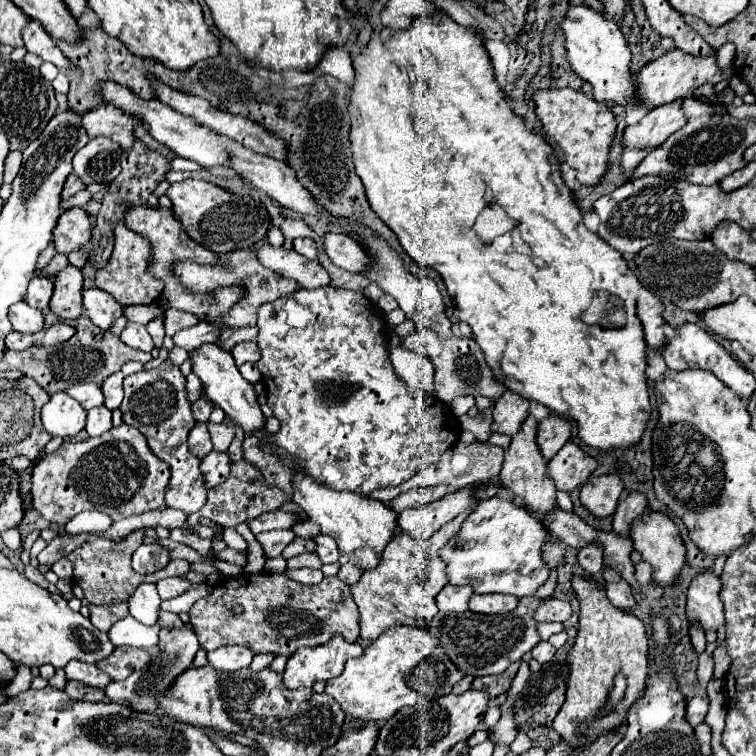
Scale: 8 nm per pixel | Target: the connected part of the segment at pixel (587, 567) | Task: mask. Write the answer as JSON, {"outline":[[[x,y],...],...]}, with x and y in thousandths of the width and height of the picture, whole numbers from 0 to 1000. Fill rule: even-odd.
{"outline":[[[786,720],[772,722],[765,730],[762,741],[765,741],[765,749],[775,757],[775,762],[783,762],[783,765],[791,765],[794,762],[794,751],[799,746],[796,746],[796,728],[791,722],[786,722]]]}

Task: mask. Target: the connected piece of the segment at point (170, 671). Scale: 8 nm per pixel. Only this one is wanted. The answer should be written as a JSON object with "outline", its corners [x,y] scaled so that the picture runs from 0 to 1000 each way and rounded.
{"outline":[[[241,831],[241,833],[212,833],[212,857],[214,857],[214,868],[209,873],[204,873],[196,884],[185,886],[185,889],[175,889],[175,894],[169,894],[161,902],[146,902],[138,915],[148,929],[167,929],[172,937],[188,939],[188,942],[209,942],[206,937],[206,926],[201,926],[201,921],[209,921],[209,915],[217,915],[217,910],[222,910],[220,905],[228,905],[228,899],[243,889],[246,884],[251,884],[254,870],[262,860],[262,844],[254,833]]]}

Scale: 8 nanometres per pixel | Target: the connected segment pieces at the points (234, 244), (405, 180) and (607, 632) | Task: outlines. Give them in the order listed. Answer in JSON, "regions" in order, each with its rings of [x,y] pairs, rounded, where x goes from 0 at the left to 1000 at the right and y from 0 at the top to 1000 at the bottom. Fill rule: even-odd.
{"regions":[[[[249,235],[228,243],[220,259],[228,265],[230,288],[241,296],[243,307],[280,333],[302,336],[317,328],[331,328],[352,315],[352,272],[328,257],[310,257],[272,238]]],[[[590,19],[556,21],[542,40],[524,42],[524,40],[508,37],[500,50],[492,50],[487,56],[484,66],[479,66],[479,71],[471,77],[468,90],[471,90],[471,108],[468,108],[468,119],[466,119],[463,138],[460,138],[460,146],[466,153],[463,185],[466,185],[466,204],[468,204],[471,228],[479,235],[479,243],[484,249],[487,267],[492,270],[495,280],[524,307],[534,331],[558,354],[574,354],[582,360],[582,365],[590,373],[593,389],[601,397],[601,418],[624,434],[627,450],[632,452],[632,458],[643,468],[643,479],[651,487],[653,500],[690,505],[690,516],[688,516],[690,526],[720,534],[733,548],[749,548],[751,553],[762,556],[765,579],[775,590],[783,590],[791,595],[815,595],[815,593],[841,590],[849,582],[849,574],[857,563],[860,542],[862,542],[860,524],[857,524],[857,503],[854,503],[857,455],[852,450],[849,426],[841,415],[841,397],[844,397],[844,386],[849,384],[849,378],[844,378],[844,384],[839,384],[839,373],[844,373],[844,368],[831,357],[828,347],[823,344],[823,336],[770,296],[770,283],[757,265],[754,249],[741,235],[741,220],[738,220],[735,209],[730,206],[730,196],[720,188],[720,183],[714,177],[698,175],[693,167],[693,159],[688,153],[683,153],[677,148],[677,143],[672,140],[667,122],[661,119],[661,114],[656,108],[646,69],[640,66],[635,48],[619,37],[606,34]],[[651,265],[656,265],[656,270],[661,270],[667,275],[667,280],[677,291],[683,291],[683,299],[675,307],[669,307],[643,323],[627,310],[624,296],[630,294],[632,280]],[[788,386],[804,386],[810,392],[817,392],[817,397],[825,402],[828,426],[823,434],[780,431],[767,423],[765,415],[770,415],[783,402]]],[[[759,762],[757,775],[767,794],[767,828],[762,852],[751,865],[754,894],[749,910],[749,929],[733,950],[730,960],[738,968],[738,974],[749,979],[757,989],[772,992],[794,974],[823,963],[833,934],[852,921],[852,910],[857,902],[857,847],[852,839],[849,820],[825,807],[812,804],[799,788],[799,780],[791,770],[778,770],[770,762]],[[815,892],[825,892],[831,902],[825,923],[802,947],[791,947],[791,942],[807,926],[807,913],[812,907]],[[772,958],[778,960],[775,968],[759,966],[762,960]]]]}

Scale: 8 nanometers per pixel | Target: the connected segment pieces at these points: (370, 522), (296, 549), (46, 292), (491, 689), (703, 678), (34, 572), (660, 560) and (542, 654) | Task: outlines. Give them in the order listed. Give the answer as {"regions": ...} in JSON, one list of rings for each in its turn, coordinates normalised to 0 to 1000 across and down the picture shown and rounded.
{"regions":[[[[392,627],[389,632],[389,664],[407,680],[407,685],[423,696],[426,706],[434,706],[444,714],[452,733],[466,735],[471,728],[492,725],[500,735],[508,733],[513,717],[521,709],[521,698],[526,693],[526,680],[519,677],[511,667],[481,659],[476,653],[460,653],[460,651],[444,651],[439,646],[429,646],[426,640],[418,640],[405,627]]],[[[389,712],[378,725],[376,725],[376,730],[373,730],[373,735],[376,738],[384,738],[384,735],[394,735],[394,733],[399,733],[399,730],[415,730],[415,725],[418,725],[418,720],[415,720],[415,714],[405,714],[405,712]]],[[[48,365],[48,368],[42,370],[42,376],[37,378],[34,399],[37,399],[42,407],[63,410],[63,399],[66,399],[66,394],[69,394],[69,386],[71,386],[71,373],[69,373],[66,368]]],[[[675,878],[675,884],[669,884],[669,889],[659,892],[659,894],[638,894],[638,897],[630,897],[624,902],[624,913],[640,913],[646,915],[648,923],[656,923],[661,918],[667,918],[680,897],[680,892],[685,889],[685,878]]],[[[934,862],[926,865],[926,878],[923,878],[923,902],[929,905],[929,910],[934,910],[937,902],[942,899],[942,886],[944,886],[944,873],[942,873],[942,868],[937,868]]],[[[34,749],[34,757],[32,757],[32,762],[37,765],[37,767],[42,767],[45,772],[50,772],[50,775],[56,775],[56,778],[61,778],[63,783],[77,783],[77,778],[71,775],[71,772],[66,772],[66,770],[61,770],[61,765],[58,765],[58,759],[48,751],[48,749]]],[[[854,677],[852,683],[841,685],[841,690],[836,690],[833,712],[839,714],[839,725],[849,733],[849,741],[862,749],[862,770],[868,775],[886,775],[897,767],[907,741],[907,725],[899,712],[899,701],[884,683],[870,677]]],[[[717,847],[717,849],[712,849],[712,852],[704,857],[704,870],[712,873],[714,878],[720,878],[720,876],[730,873],[733,862],[735,862],[735,857],[733,857],[728,849],[720,849],[720,847]]]]}

